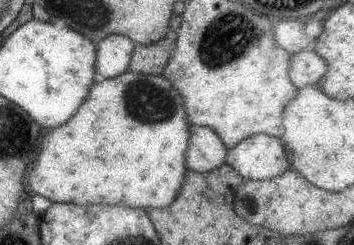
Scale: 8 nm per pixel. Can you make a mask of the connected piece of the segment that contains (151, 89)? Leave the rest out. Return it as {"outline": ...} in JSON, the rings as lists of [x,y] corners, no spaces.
{"outline":[[[125,71],[123,74],[110,79],[97,79],[89,91],[88,98],[80,106],[81,112],[73,116],[67,124],[61,128],[53,128],[47,132],[43,140],[43,150],[37,158],[37,166],[31,172],[29,178],[29,188],[53,202],[75,202],[75,204],[125,204],[125,206],[143,206],[143,208],[165,208],[179,195],[180,188],[184,186],[185,175],[187,175],[187,152],[188,144],[191,141],[191,125],[188,122],[187,108],[184,105],[184,97],[173,86],[172,81],[161,75],[142,75],[133,71]]]}

